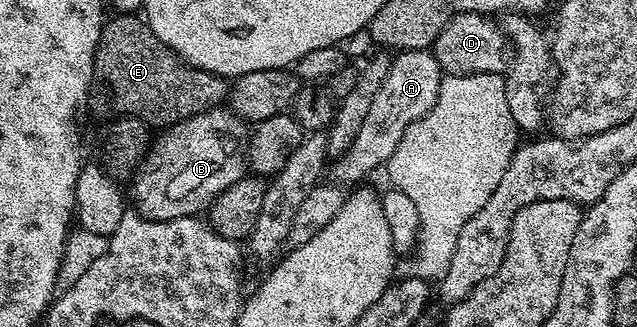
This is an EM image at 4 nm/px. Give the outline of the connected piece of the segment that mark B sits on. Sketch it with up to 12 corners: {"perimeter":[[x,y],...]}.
{"perimeter":[[218,106],[157,134],[131,176],[147,219],[207,212],[245,178]]}

